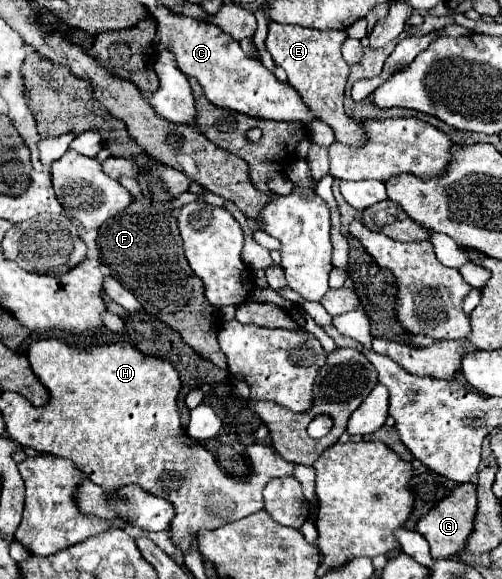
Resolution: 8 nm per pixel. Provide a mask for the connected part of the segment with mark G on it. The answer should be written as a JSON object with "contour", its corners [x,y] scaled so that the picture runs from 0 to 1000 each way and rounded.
{"contour":[[[922,834],[894,858],[886,858],[871,876],[863,876],[835,903],[831,917],[855,934],[859,959],[867,965],[910,959],[926,948],[934,924],[942,921],[942,900],[950,889],[950,841],[942,834]]]}

